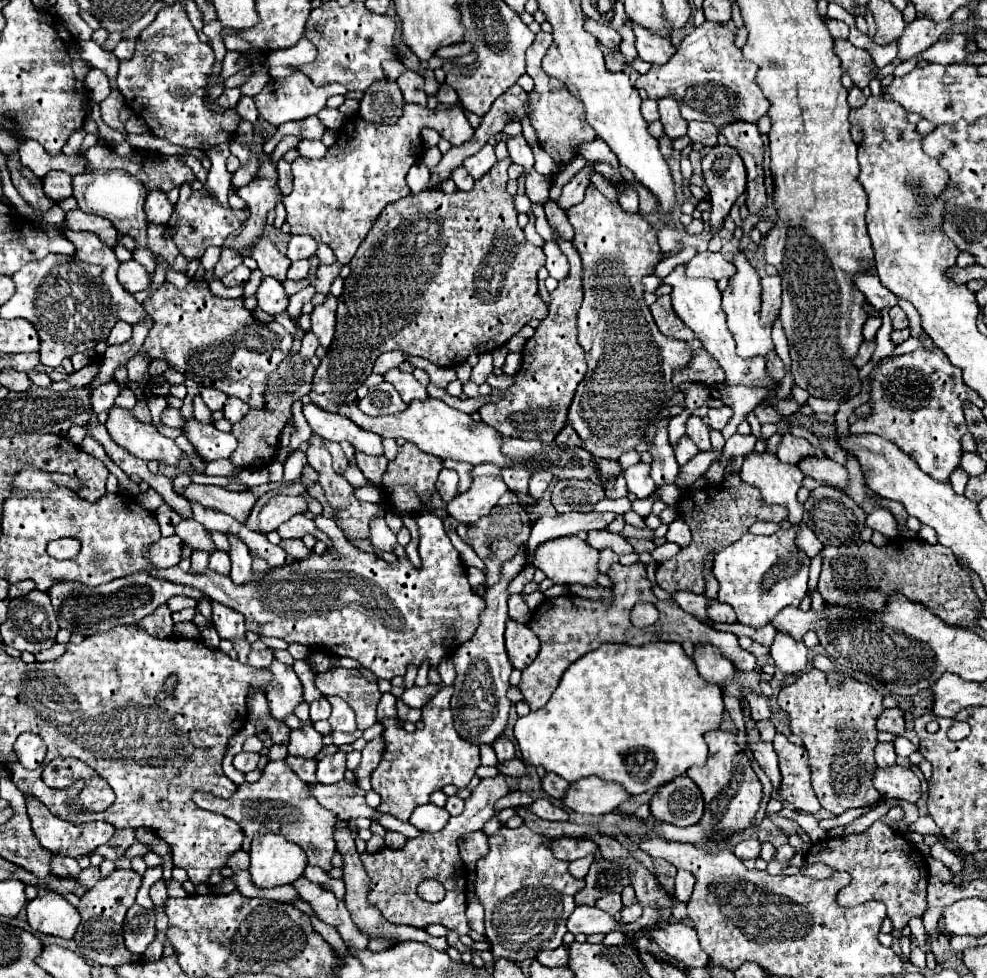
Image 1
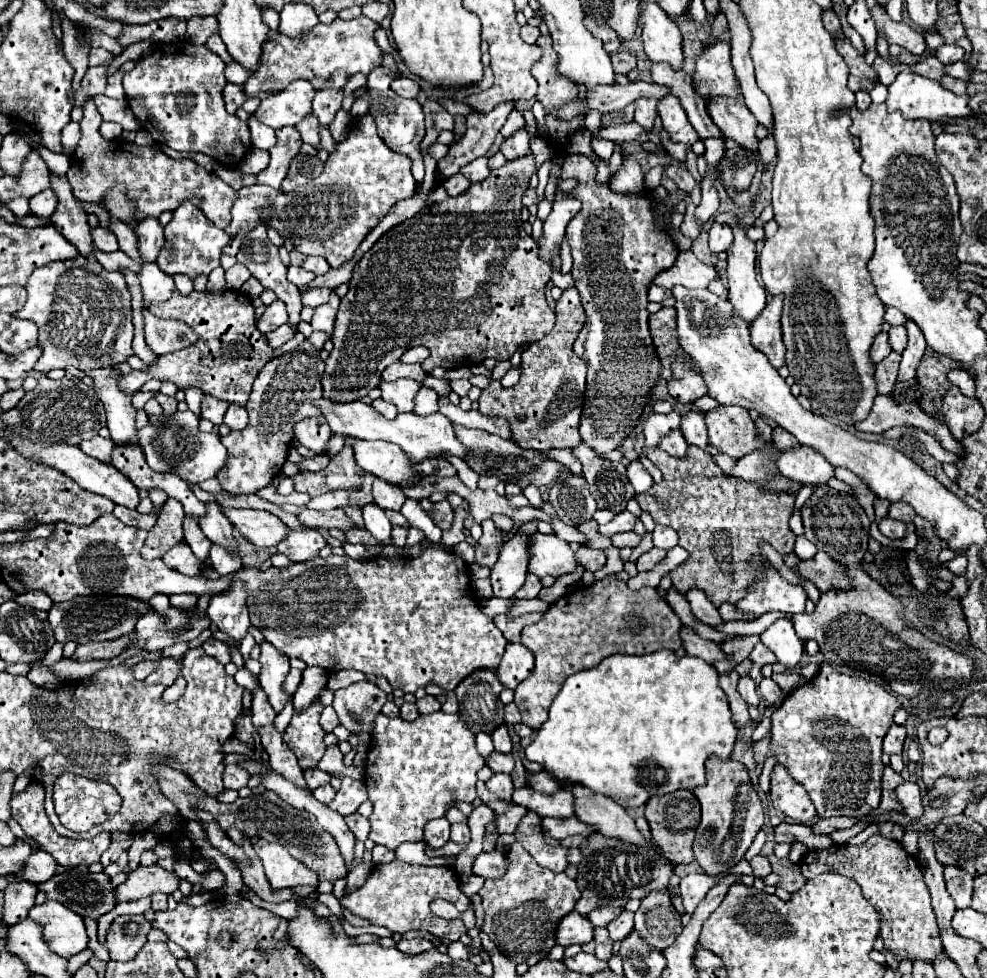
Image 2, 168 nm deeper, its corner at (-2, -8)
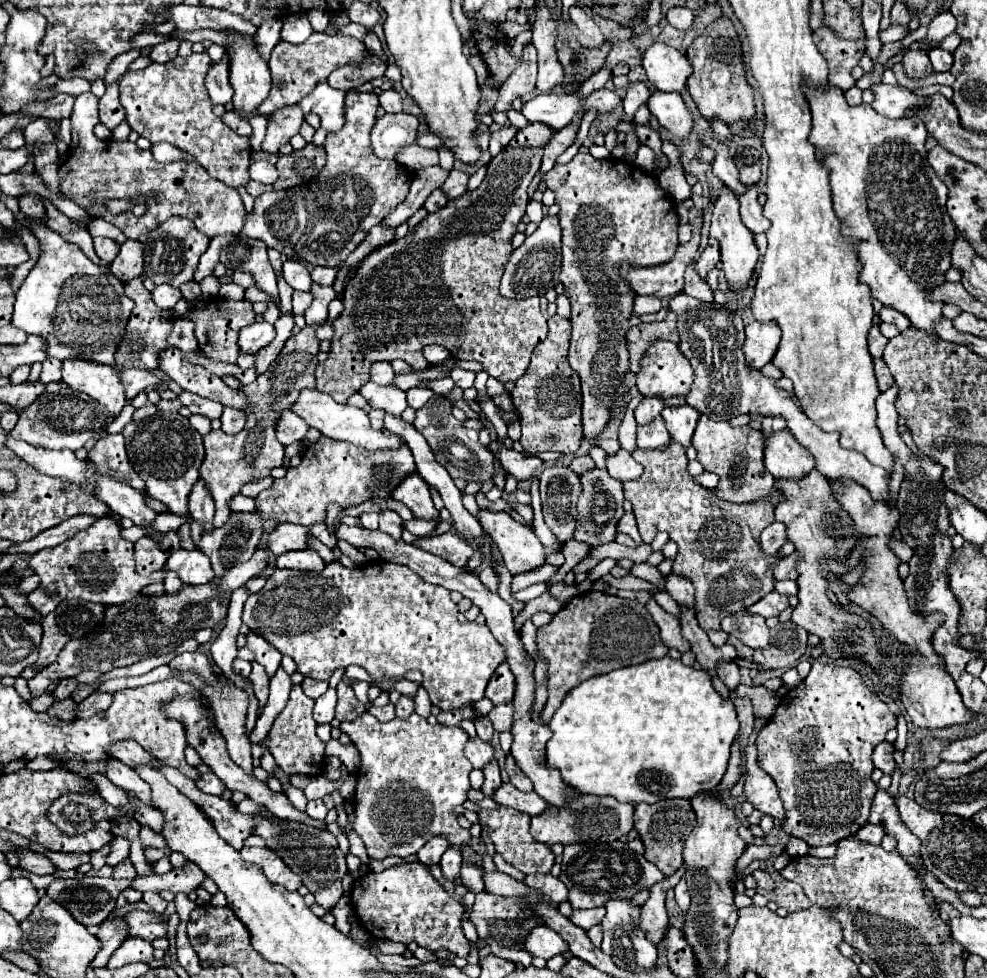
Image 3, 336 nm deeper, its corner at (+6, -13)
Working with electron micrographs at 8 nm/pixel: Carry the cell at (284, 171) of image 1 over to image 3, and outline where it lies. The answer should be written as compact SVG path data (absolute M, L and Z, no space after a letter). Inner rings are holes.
M306 144L306 148L294 150L288 156L282 154L276 162L280 176L272 188L286 190L302 182L308 182L310 178L318 176L324 164L326 164L326 152L322 146L314 146L314 144Z

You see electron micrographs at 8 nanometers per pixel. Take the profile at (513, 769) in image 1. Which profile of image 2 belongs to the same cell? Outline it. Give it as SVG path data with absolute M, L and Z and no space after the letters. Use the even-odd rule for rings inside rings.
M492 751L492 753L486 757L486 765L488 765L494 773L512 773L512 769L514 769L514 759L512 759L510 753Z

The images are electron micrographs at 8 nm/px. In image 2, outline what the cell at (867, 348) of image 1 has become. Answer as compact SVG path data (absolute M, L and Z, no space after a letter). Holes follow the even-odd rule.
M880 333L876 339L874 339L874 343L872 343L872 349L870 349L870 359L874 361L874 363L880 363L886 355L890 355L892 353L892 349L890 349L890 345L888 345L888 333Z

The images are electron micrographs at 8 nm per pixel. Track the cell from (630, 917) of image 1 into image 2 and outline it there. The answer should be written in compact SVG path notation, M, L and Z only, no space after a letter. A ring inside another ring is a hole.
M622 911L614 921L610 921L606 925L606 929L608 929L608 935L612 941L620 941L622 937L626 937L634 929L634 913Z

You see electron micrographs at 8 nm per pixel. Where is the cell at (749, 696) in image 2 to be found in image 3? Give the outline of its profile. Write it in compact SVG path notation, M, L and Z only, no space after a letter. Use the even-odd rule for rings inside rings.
M728 662L728 664L720 664L718 666L718 678L726 684L728 690L736 690L740 684L740 672L738 672L738 664L736 662Z

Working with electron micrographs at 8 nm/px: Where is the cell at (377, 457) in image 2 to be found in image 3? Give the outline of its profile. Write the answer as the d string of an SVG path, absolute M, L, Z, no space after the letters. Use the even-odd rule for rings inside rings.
M416 472L406 476L406 480L402 480L402 484L398 484L390 496L404 502L416 518L438 518L438 510L432 504L428 484Z

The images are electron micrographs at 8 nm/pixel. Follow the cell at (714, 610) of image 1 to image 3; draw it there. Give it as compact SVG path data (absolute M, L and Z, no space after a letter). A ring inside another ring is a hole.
M670 574L666 576L666 590L670 596L684 608L694 608L694 586L690 580L682 580L682 576Z

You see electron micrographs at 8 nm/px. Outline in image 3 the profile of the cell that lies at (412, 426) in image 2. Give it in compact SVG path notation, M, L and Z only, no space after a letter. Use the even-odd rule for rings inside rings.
M302 390L300 392L300 398L298 402L294 402L292 410L302 416L312 428L320 430L324 436L328 438L334 438L334 440L344 440L344 442L352 442L356 446L362 446L366 450L392 450L392 448L398 448L402 446L402 436L398 434L392 434L388 430L374 430L370 426L370 420L368 420L368 414L362 410L362 408L354 408L354 406L348 406L348 404L340 404L336 402L332 396L326 396L318 390Z

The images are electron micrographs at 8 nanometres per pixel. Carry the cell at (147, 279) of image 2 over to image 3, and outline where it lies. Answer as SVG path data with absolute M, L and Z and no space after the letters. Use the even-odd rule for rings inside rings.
M158 284L158 286L154 286L154 290L152 290L152 300L154 300L154 304L156 304L158 308L164 308L164 310L172 308L172 306L178 302L178 298L180 298L180 290L178 290L178 288L172 288L170 284Z

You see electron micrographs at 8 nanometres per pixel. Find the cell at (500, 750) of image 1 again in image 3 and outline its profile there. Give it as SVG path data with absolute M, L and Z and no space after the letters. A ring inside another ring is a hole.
M482 716L482 718L480 718L478 722L474 722L474 724L476 724L476 732L478 732L480 740L490 742L490 740L492 740L492 734L494 734L494 728L492 728L490 718L488 718L488 716Z

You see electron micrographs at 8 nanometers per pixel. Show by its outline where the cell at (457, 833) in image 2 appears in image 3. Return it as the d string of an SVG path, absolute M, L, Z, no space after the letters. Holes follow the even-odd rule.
M448 848L448 850L444 852L442 860L440 860L440 868L442 868L444 876L450 878L450 880L454 880L454 878L458 876L460 864L462 864L462 854L460 854L460 850L456 850L456 848Z

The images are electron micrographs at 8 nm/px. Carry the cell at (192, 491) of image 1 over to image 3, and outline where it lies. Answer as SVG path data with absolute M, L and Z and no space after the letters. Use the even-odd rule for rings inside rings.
M284 522L266 530L264 544L266 544L266 550L270 550L274 556L280 556L290 550L306 548L306 536L308 536L308 530L304 526Z

